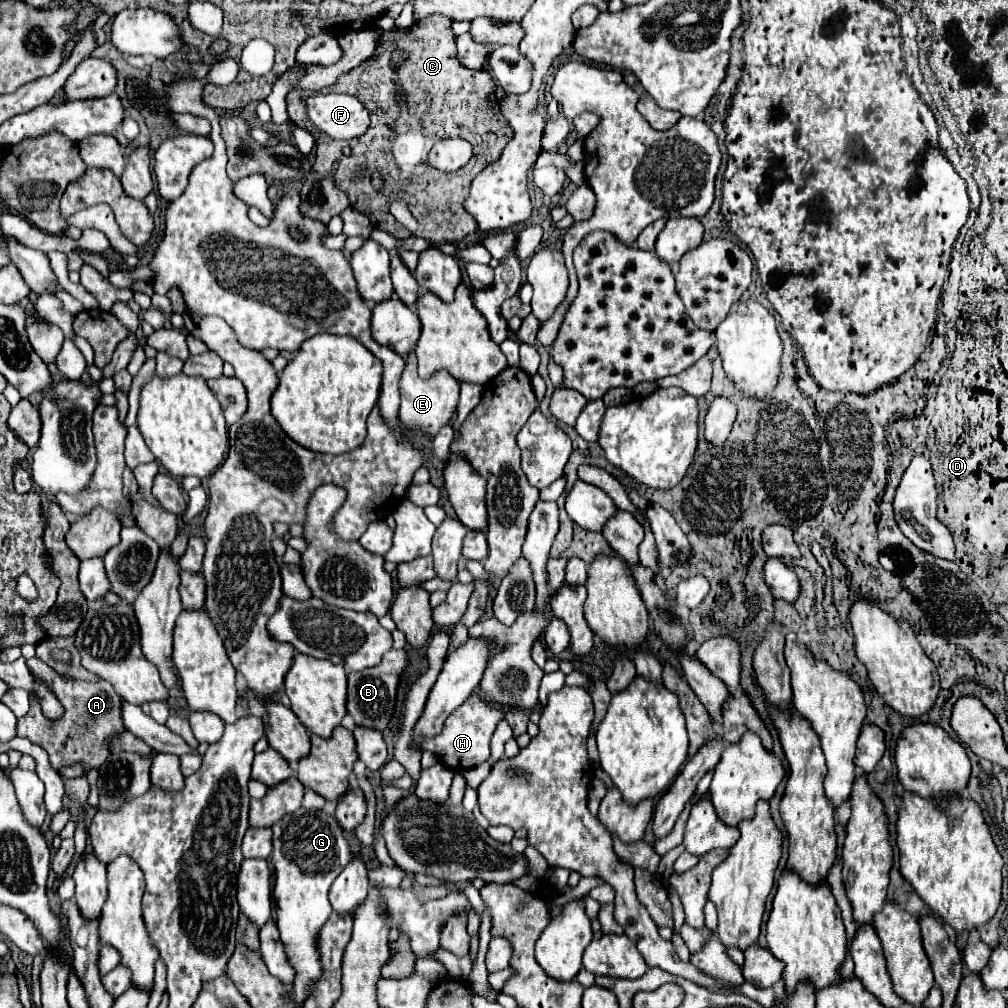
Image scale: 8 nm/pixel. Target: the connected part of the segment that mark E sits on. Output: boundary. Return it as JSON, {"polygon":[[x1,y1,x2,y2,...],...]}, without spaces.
{"polygon":[[410,353,406,357,406,365,404,365,404,373,400,377,400,419,410,425,410,427,418,427,422,431,426,431,430,435,430,439,438,433,440,427,444,427,448,423,448,419,452,417,452,411,458,403,458,395,460,395,460,387,458,381,446,371,440,369,440,373,434,373,432,379,420,379,420,375,416,373,416,355]]}

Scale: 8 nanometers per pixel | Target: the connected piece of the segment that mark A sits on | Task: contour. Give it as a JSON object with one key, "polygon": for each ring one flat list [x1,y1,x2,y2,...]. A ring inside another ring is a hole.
{"polygon":[[36,657,28,659,28,669,32,669,32,675,38,681,44,681,50,685,50,689,56,693,56,697,64,707,64,715,58,721,48,721,48,717,44,717,40,709,40,701,36,701,36,697,30,697,28,715,18,719,18,735,28,737,32,743,40,745,48,753,50,765,54,771,60,773,60,769,70,765,80,765,84,769,84,773,76,779,62,777,66,797,70,799,72,805,82,807,86,805,86,799,90,795,90,783,86,777,88,771,100,769,100,765,110,757,112,739,126,731,122,723,122,699,116,695,112,685,104,679,100,679,98,683,68,679,58,675,54,669,50,669,46,663,42,663]]}

